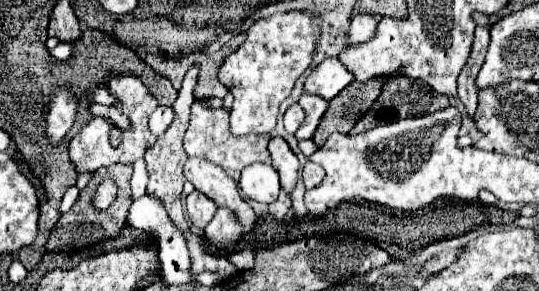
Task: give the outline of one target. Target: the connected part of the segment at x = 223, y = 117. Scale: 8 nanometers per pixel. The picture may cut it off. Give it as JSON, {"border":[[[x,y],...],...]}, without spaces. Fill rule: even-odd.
{"border":[[[195,101],[193,107],[191,107],[191,123],[189,123],[189,129],[185,133],[185,139],[183,139],[183,147],[187,151],[187,155],[195,155],[195,157],[205,157],[209,161],[213,161],[215,165],[223,167],[223,171],[233,177],[235,181],[239,179],[241,171],[251,165],[251,163],[267,163],[271,157],[269,157],[269,149],[267,149],[267,143],[269,143],[271,135],[243,135],[243,137],[233,137],[229,133],[229,113],[225,109],[207,109],[203,107],[203,101]]]}

